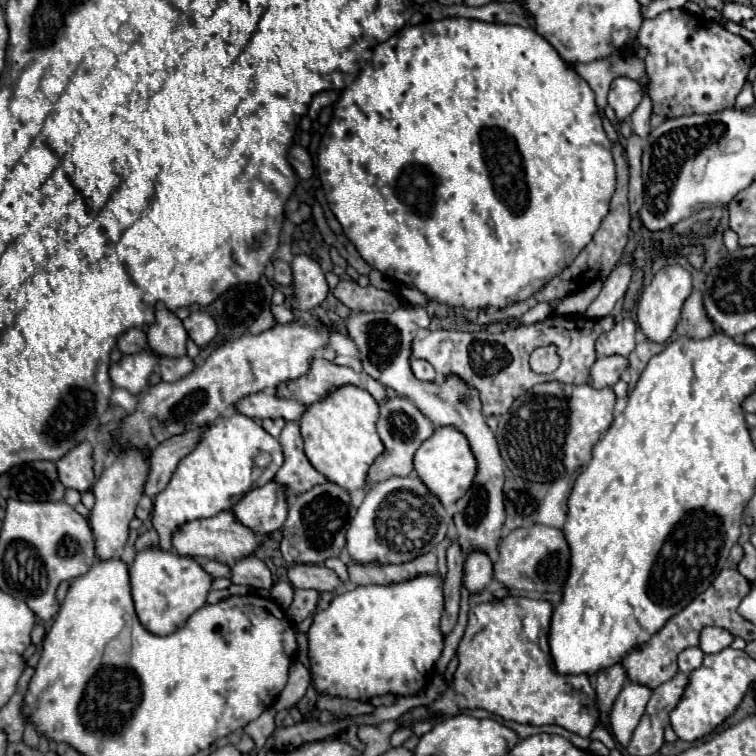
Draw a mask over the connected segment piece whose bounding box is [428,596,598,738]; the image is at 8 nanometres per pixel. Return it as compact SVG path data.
M508 596L496 602L476 604L472 608L476 610L468 612L468 626L456 650L458 668L454 672L454 678L450 686L444 690L444 694L428 706L428 710L432 714L456 716L468 708L470 710L482 708L486 712L502 716L504 720L512 720L518 724L530 724L530 726L556 724L566 728L568 732L588 738L590 732L598 726L598 708L594 704L596 694L586 674L560 676L554 670L548 654L548 630L550 630L550 616L552 616L550 602L524 598L524 596Z

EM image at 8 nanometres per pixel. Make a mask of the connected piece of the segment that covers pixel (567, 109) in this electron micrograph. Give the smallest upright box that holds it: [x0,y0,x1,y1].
[318,18,616,308]

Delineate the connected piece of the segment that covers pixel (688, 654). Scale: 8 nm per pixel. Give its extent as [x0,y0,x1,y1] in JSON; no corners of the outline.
[678,646,704,674]

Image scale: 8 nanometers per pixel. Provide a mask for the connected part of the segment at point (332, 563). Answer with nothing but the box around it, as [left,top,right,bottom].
[326,560,350,582]

